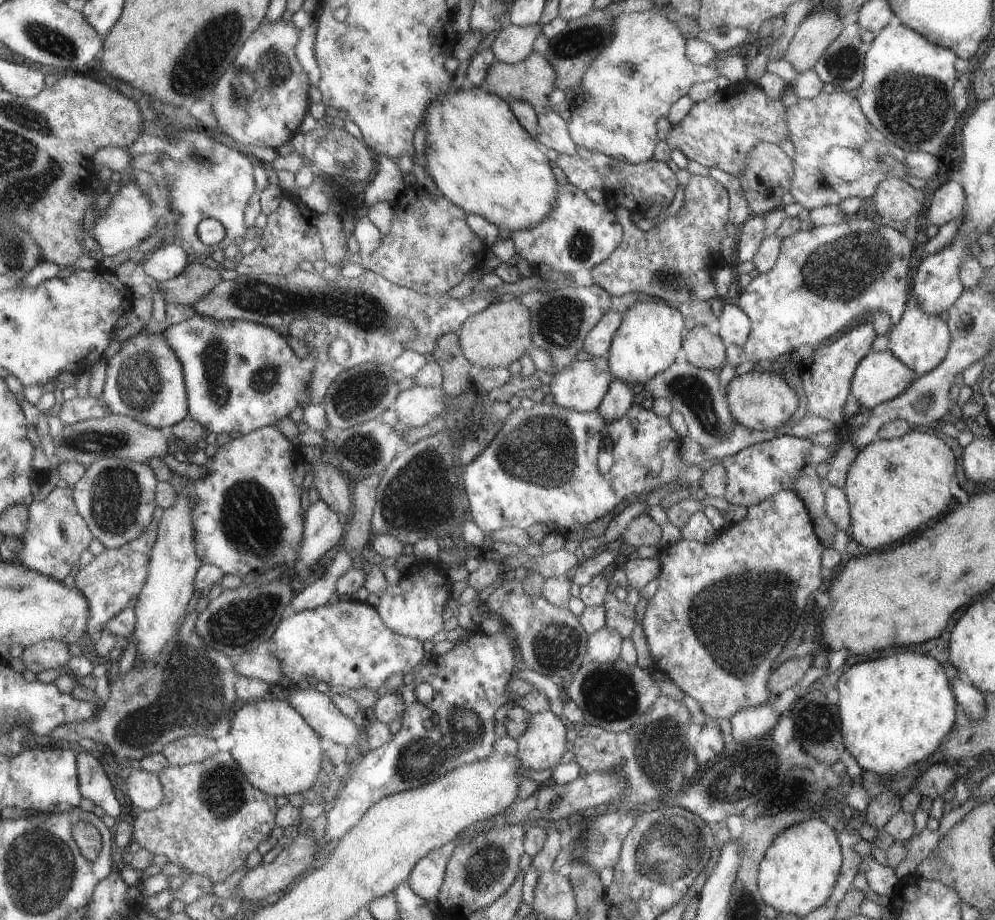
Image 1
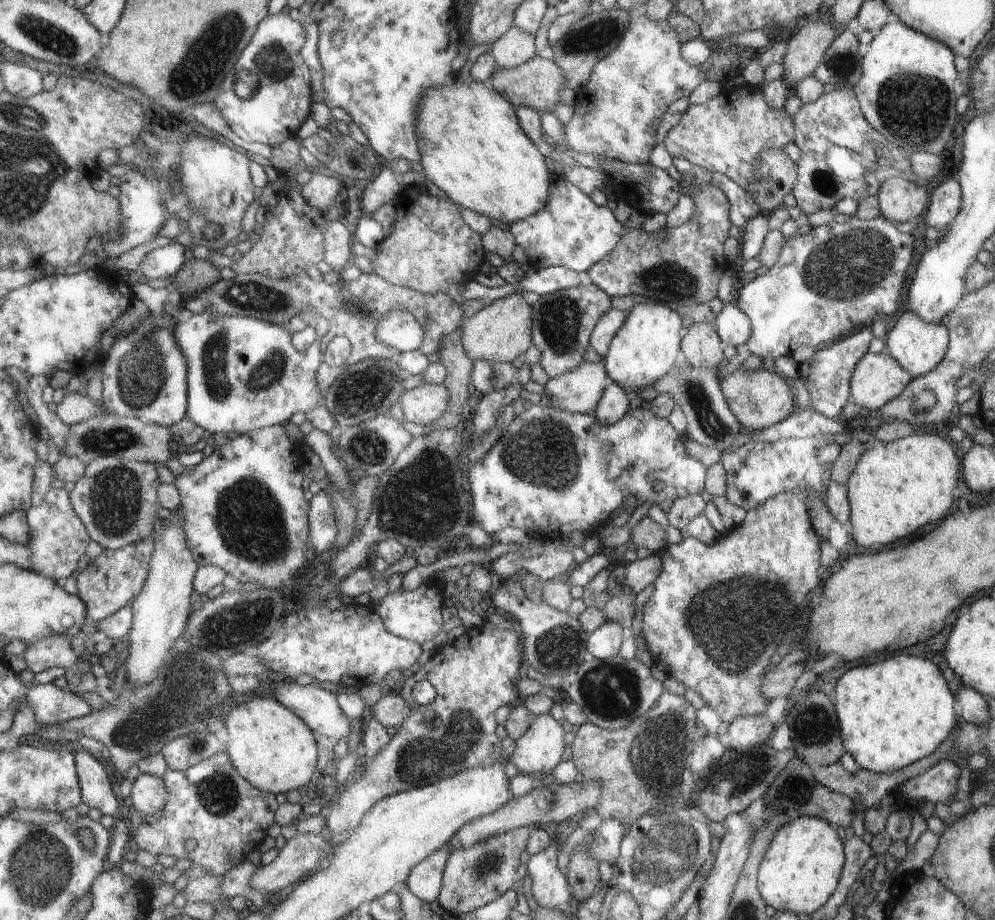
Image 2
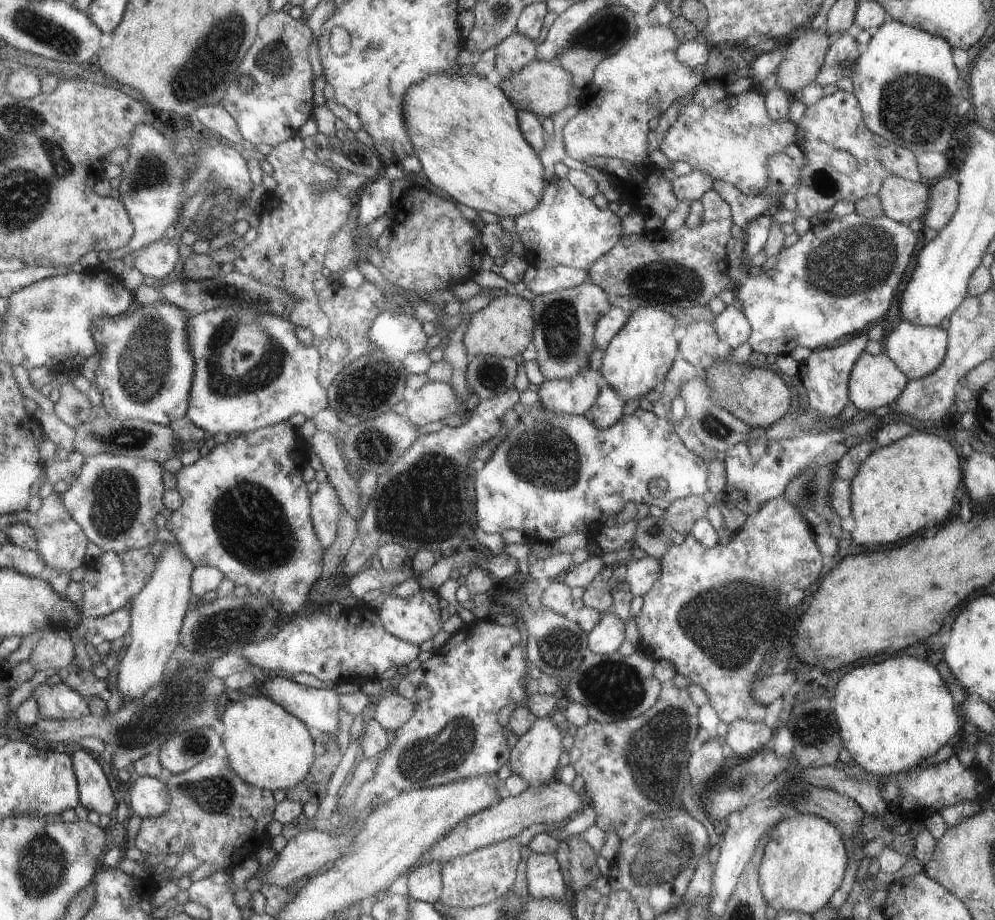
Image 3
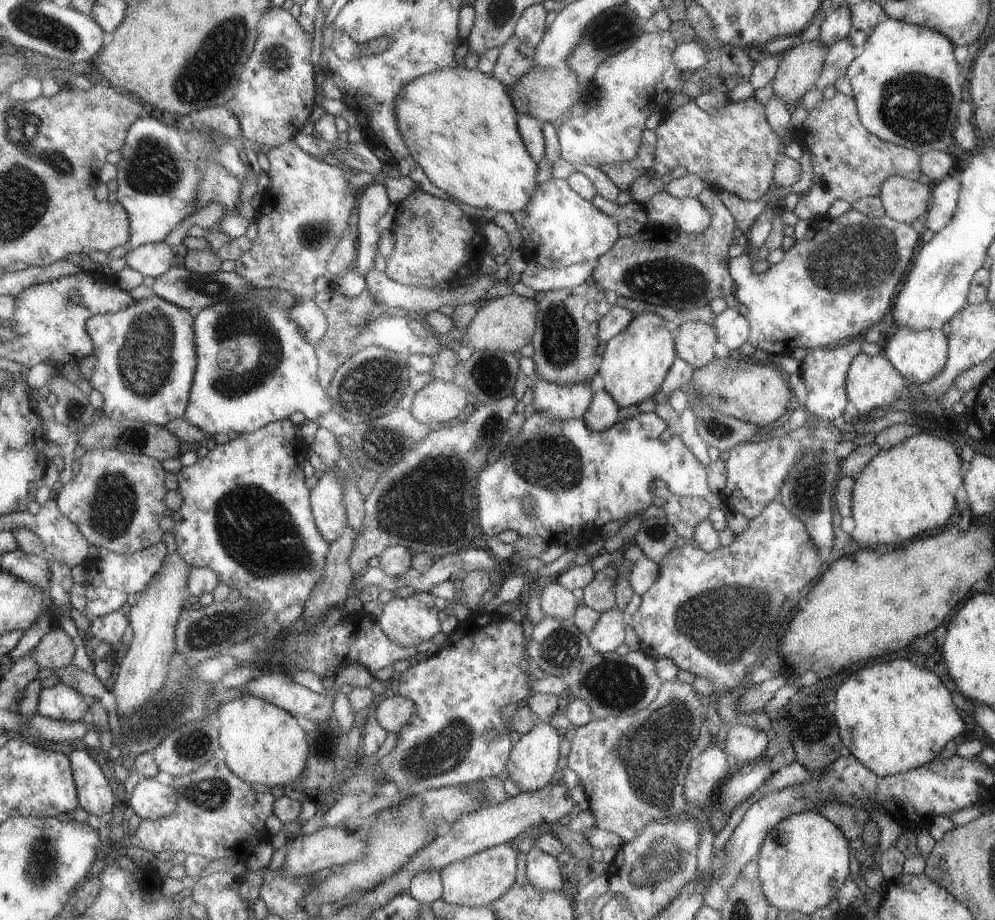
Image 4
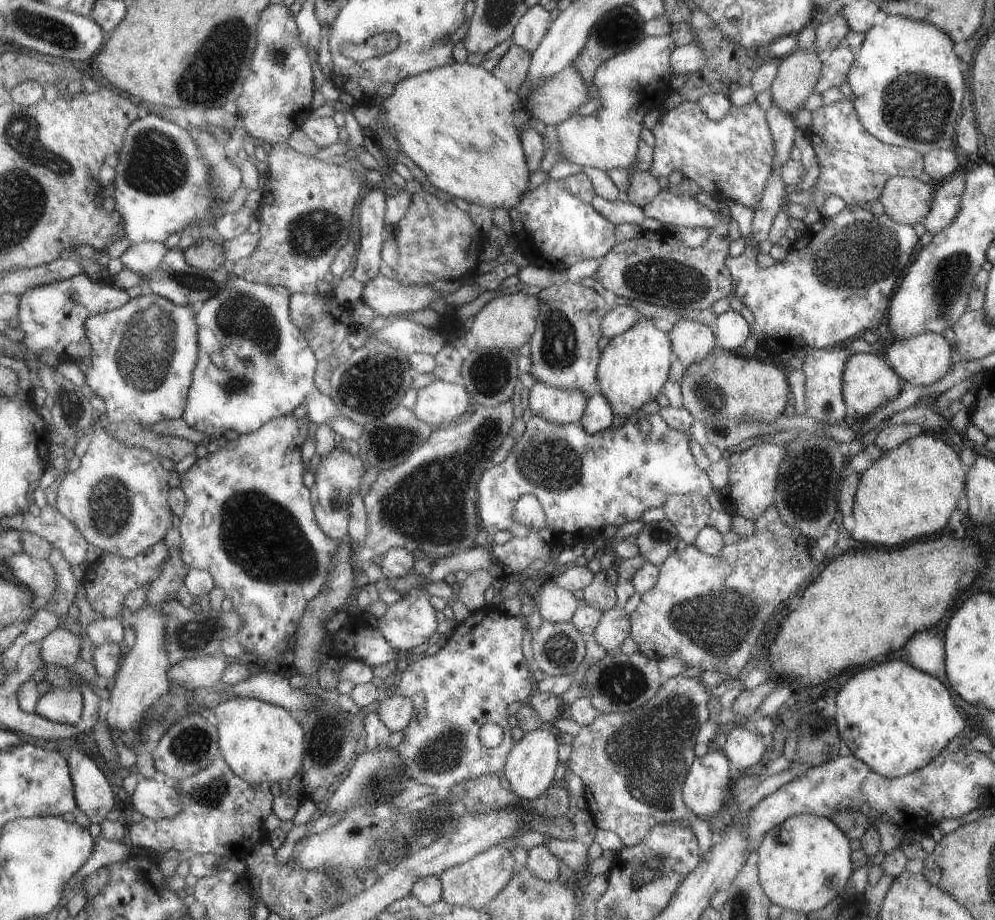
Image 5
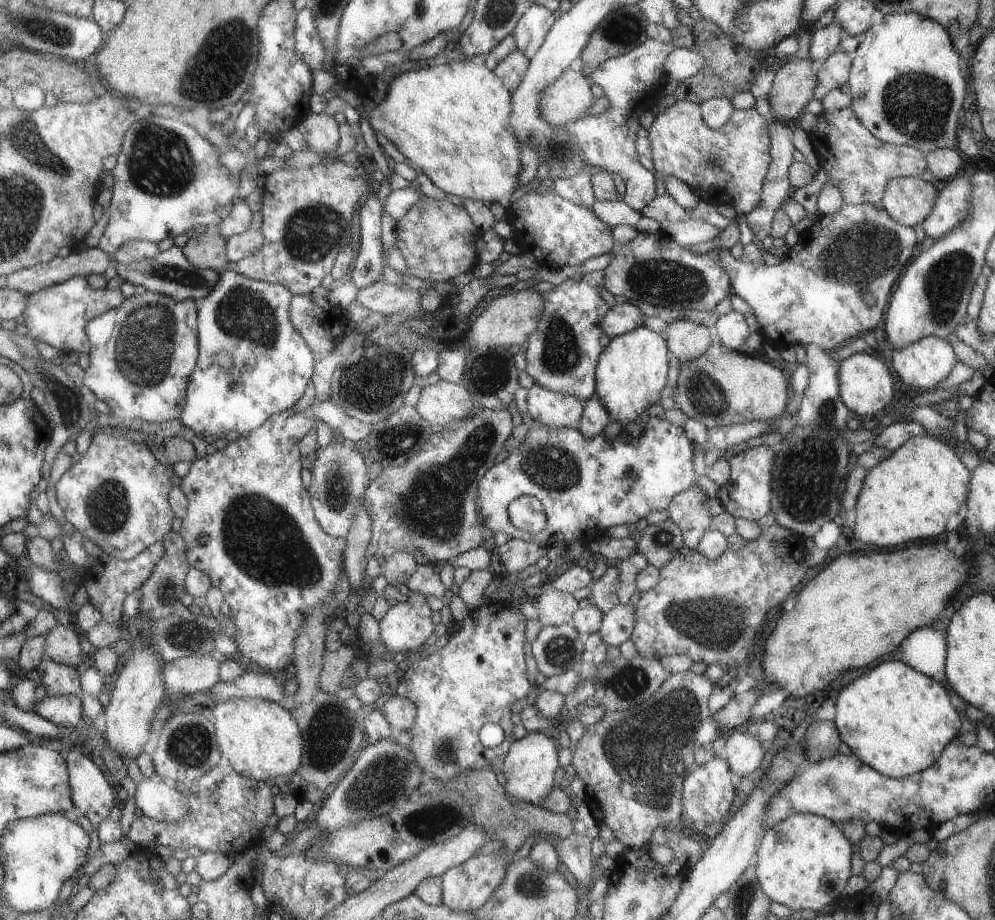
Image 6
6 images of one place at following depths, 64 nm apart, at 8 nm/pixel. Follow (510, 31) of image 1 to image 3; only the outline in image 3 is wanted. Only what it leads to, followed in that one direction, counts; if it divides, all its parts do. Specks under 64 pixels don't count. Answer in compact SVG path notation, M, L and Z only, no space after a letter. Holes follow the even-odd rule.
M514 32L505 38L500 45L495 46L495 69L502 78L518 72L535 59L537 43L527 36Z

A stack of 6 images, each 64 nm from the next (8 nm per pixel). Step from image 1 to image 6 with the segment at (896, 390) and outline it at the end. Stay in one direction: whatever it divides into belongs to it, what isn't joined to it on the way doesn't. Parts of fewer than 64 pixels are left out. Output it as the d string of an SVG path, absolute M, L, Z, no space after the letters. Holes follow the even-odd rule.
M871 352L855 353L845 358L838 368L838 392L844 406L848 410L852 410L852 413L860 419L874 418L878 411L884 410L894 400L894 386L896 384L894 384L890 374L891 372L886 367L886 364L880 358L873 356Z

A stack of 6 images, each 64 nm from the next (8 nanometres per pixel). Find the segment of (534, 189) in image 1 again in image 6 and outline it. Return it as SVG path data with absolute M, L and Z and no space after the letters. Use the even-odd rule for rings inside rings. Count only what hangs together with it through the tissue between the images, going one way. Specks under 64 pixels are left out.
M465 58L397 76L383 102L370 112L369 121L374 130L391 139L416 172L426 174L438 188L462 199L482 200L489 205L498 202L506 209L511 206L510 198L518 188L518 174L522 168L520 143L513 126L510 126L512 102L512 91L504 86L493 70Z

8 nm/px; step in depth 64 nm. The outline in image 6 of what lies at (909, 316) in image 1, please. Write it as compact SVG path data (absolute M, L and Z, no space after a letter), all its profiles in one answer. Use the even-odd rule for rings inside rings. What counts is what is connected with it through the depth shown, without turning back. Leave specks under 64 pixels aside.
M929 336L920 338L918 342L912 342L910 346L902 350L894 349L892 352L892 366L900 376L901 384L912 391L932 391L935 390L940 382L948 378L950 372L958 362L952 345L947 339Z

